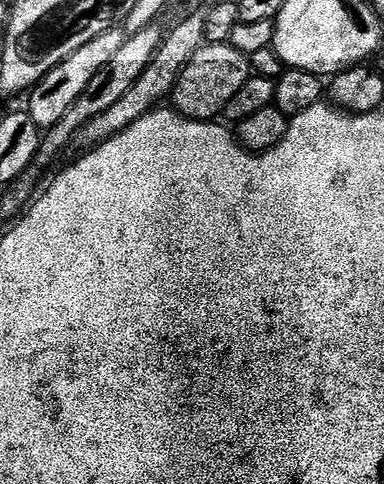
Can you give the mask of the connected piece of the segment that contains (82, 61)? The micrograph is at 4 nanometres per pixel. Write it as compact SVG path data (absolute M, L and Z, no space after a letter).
M111 28L101 36L95 37L93 41L89 41L89 44L83 45L81 49L67 57L61 65L55 66L26 96L28 99L25 110L33 117L35 124L40 129L57 125L57 121L65 117L69 105L77 101L78 94L83 93L91 79L116 56L125 39L126 34L120 28Z

